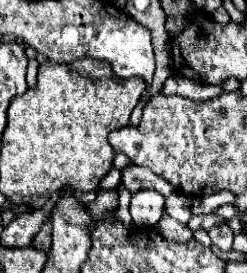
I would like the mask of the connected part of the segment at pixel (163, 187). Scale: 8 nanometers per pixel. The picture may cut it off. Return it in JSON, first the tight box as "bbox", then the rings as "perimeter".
{"bbox":[122,164,174,196],"perimeter":[[[130,164],[130,166],[126,166],[126,168],[122,170],[122,184],[124,184],[124,188],[130,190],[132,194],[138,192],[138,190],[146,190],[146,188],[156,190],[156,192],[160,192],[162,196],[170,196],[170,194],[174,192],[174,186],[168,184],[164,178],[160,178],[158,174],[154,174],[154,172],[148,170],[148,168],[134,166],[134,164]]]}

